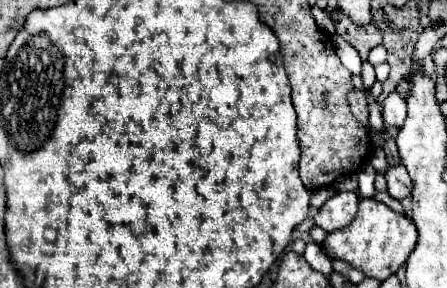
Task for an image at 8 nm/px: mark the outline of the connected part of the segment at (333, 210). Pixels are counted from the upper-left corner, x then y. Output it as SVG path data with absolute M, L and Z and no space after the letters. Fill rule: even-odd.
M336 192L314 216L316 226L324 232L334 232L350 224L358 210L358 196L354 192Z

